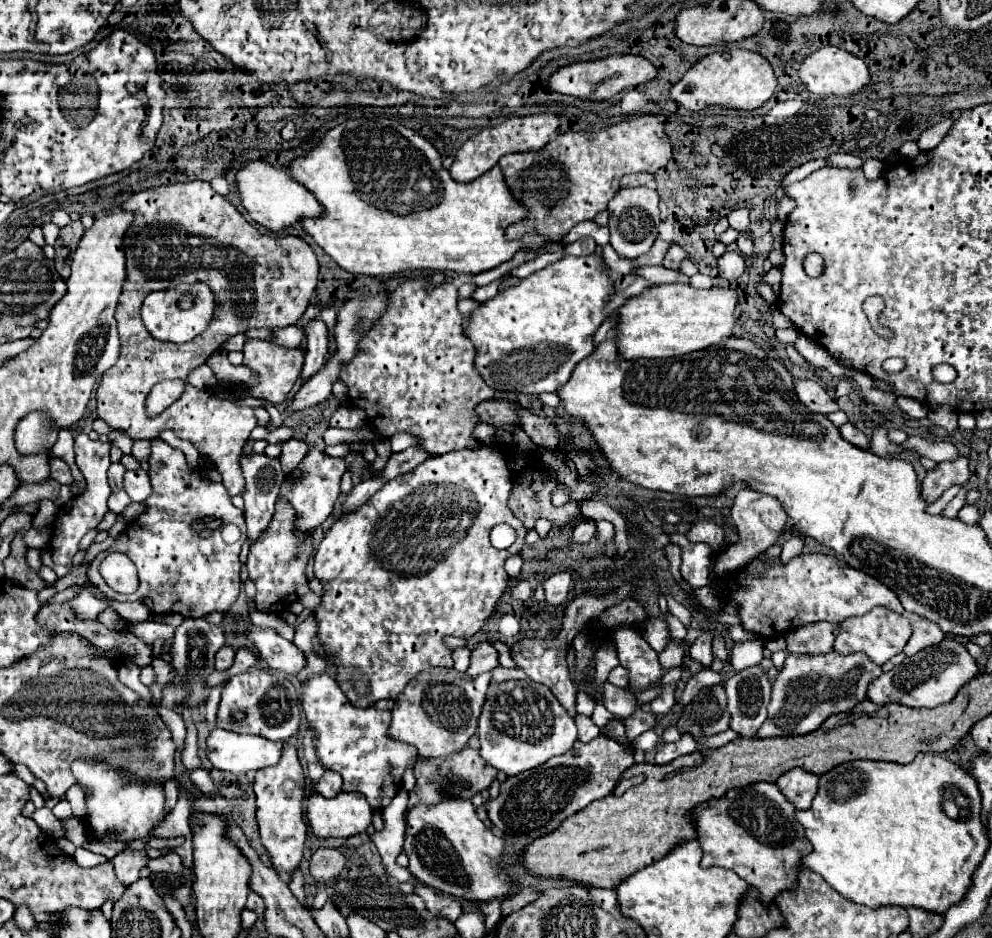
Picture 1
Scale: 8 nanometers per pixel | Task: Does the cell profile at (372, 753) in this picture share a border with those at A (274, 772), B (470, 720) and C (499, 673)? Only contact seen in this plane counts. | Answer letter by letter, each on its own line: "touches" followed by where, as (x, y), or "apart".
A: apart
B: touches (399, 739)
C: apart

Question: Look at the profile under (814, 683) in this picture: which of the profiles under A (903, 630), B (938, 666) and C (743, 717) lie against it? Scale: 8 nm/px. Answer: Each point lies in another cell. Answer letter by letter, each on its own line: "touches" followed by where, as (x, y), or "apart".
A: touches (858, 652)
B: touches (872, 682)
C: touches (767, 706)

